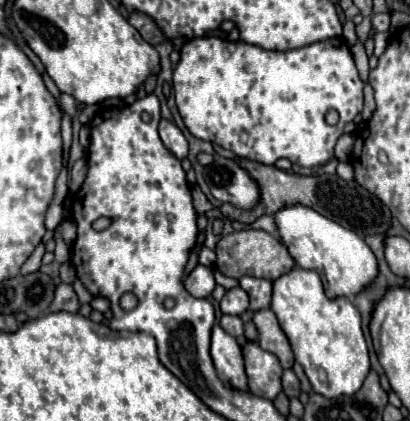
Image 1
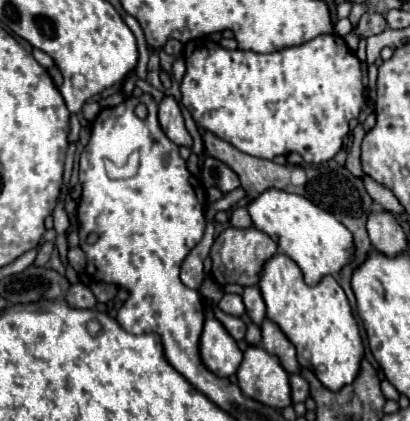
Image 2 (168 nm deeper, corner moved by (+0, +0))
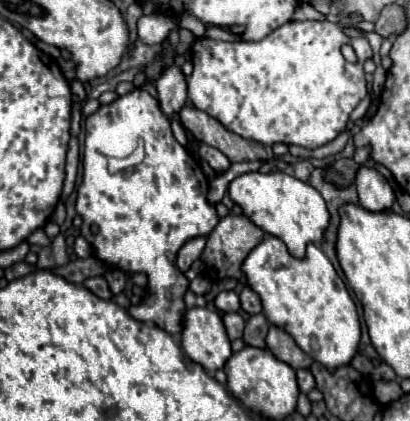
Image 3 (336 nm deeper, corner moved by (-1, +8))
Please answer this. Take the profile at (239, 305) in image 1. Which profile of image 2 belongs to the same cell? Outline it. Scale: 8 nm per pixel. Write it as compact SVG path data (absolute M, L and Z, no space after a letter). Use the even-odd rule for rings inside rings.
M224 294L222 300L218 302L218 308L226 314L232 314L232 316L244 314L244 304L242 304L242 298L238 294Z

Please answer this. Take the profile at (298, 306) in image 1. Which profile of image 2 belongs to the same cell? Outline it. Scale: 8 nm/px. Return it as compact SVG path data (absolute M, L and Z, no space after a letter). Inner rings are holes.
M278 252L264 262L258 288L266 302L266 316L280 326L288 340L292 340L300 366L312 370L316 378L334 392L344 384L352 384L360 370L364 344L340 284L332 276L324 276L316 286L308 286L298 264Z

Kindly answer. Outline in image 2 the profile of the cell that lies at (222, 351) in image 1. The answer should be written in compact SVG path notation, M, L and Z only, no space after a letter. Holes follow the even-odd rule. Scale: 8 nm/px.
M208 316L200 334L200 358L204 366L220 378L228 378L236 372L242 360L242 352L236 346L236 340L224 332L224 326Z

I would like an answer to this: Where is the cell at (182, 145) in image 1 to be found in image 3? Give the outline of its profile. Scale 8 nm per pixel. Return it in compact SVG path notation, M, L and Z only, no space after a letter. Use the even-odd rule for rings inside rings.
M167 68L155 82L155 88L163 114L169 118L173 118L173 114L179 114L187 102L187 82L181 68Z

